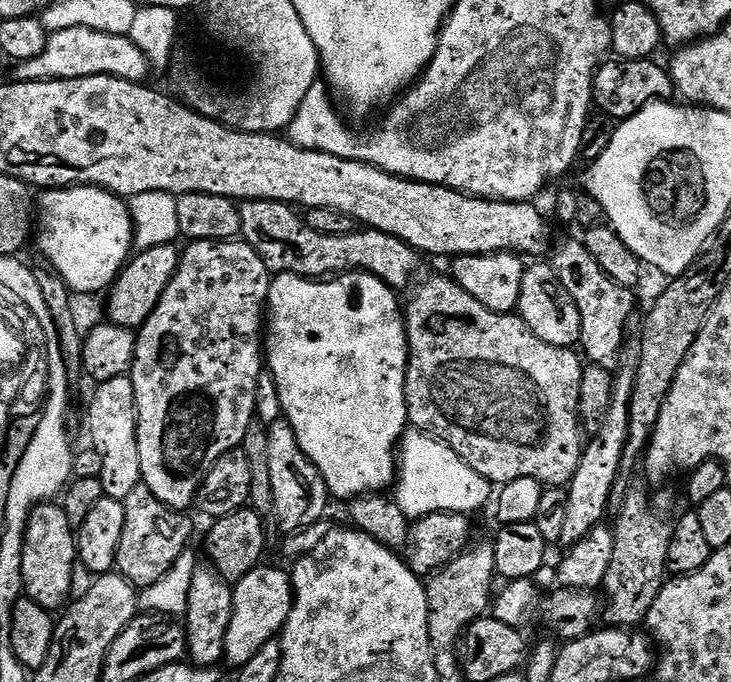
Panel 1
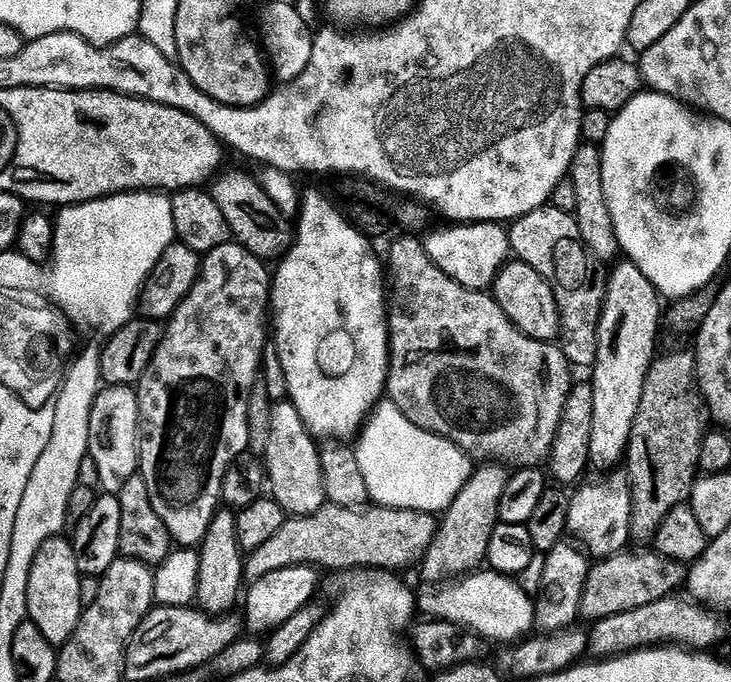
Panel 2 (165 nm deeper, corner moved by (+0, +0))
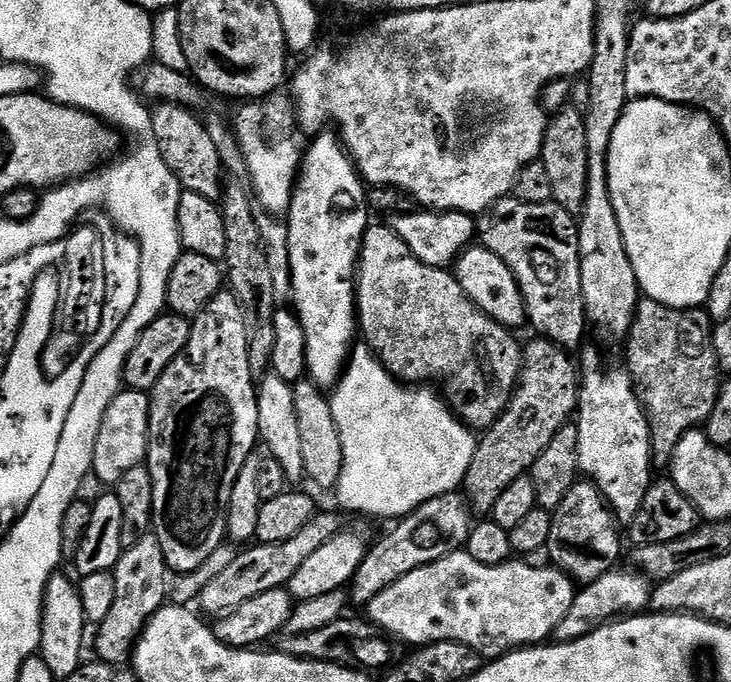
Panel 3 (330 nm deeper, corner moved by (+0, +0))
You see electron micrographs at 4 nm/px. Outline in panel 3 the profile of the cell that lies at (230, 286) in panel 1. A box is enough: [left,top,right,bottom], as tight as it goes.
[146,290,260,573]

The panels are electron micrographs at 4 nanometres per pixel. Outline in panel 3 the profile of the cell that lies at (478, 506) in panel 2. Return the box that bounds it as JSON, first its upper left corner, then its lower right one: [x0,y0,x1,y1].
[462,339,580,514]

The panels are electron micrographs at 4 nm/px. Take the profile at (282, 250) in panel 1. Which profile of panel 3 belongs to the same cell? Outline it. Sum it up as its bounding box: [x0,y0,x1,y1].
[151,102,226,201]

